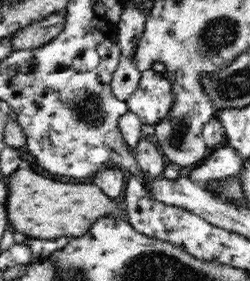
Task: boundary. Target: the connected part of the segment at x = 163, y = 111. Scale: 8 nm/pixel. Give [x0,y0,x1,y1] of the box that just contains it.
[126,70,173,124]

